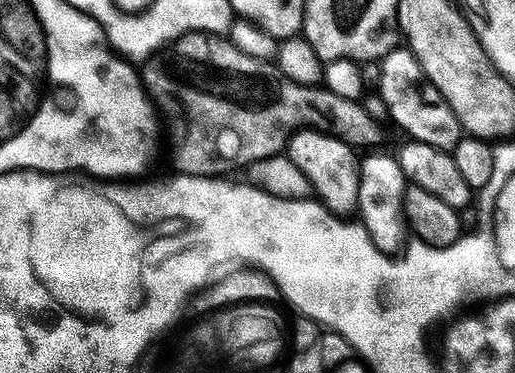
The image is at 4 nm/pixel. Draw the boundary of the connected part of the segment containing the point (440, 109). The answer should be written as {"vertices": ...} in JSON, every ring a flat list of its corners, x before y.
{"vertices":[[398,46,386,56,382,56,379,67,381,67,379,95,387,106,389,120,397,123,406,132,406,137,446,150,452,150,463,139,462,126,455,118,451,106,443,98,443,94,439,94,436,86,425,77,425,71,421,69,408,47]]}

